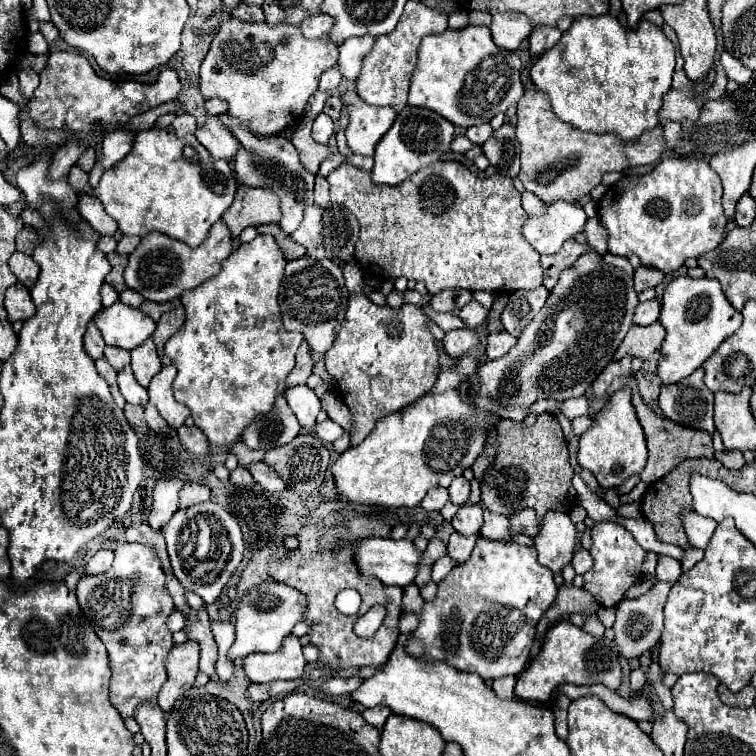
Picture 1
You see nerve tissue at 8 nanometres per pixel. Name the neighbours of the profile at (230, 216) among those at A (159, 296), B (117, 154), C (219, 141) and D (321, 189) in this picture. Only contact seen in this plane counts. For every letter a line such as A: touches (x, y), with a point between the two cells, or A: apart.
A: touches (227, 228)
B: apart
C: apart
D: apart

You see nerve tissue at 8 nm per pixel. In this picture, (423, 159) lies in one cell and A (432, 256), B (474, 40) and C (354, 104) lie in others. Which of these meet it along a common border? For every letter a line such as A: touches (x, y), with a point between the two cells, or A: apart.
A: touches (404, 180)
B: touches (435, 112)
C: touches (384, 134)

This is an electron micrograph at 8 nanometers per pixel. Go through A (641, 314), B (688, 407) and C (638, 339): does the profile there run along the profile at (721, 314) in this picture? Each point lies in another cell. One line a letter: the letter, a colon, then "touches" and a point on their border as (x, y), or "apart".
A: touches (660, 310)
B: touches (682, 379)
C: touches (664, 336)

